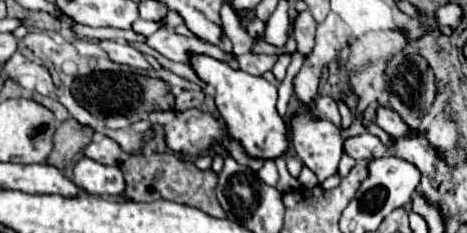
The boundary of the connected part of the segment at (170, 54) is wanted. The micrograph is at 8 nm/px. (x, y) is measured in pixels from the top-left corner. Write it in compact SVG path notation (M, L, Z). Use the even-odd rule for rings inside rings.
M159 29L147 39L147 45L159 51L163 57L181 63L189 63L189 55L213 55L213 59L221 59L225 63L233 59L233 53L223 51L221 45L207 43L199 37L177 35L173 29Z

